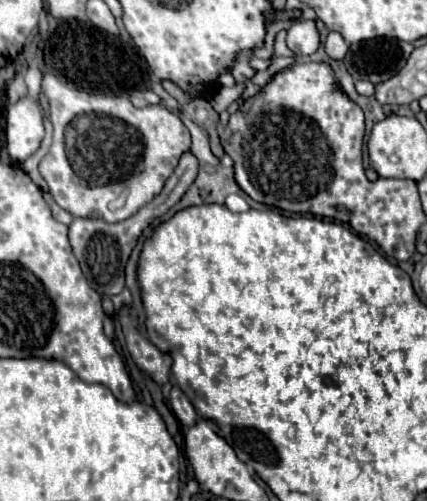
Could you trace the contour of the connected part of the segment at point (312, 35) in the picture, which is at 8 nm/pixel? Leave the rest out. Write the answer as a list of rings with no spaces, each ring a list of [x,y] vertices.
[[[295,21],[287,31],[287,47],[295,53],[315,53],[319,49],[319,31],[315,21]]]

